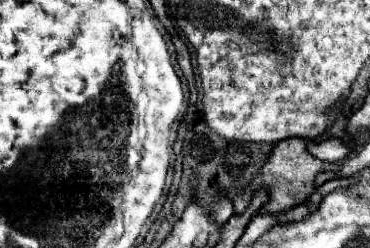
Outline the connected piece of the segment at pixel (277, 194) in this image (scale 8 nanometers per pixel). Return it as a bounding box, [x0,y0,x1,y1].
[251,138,333,216]

